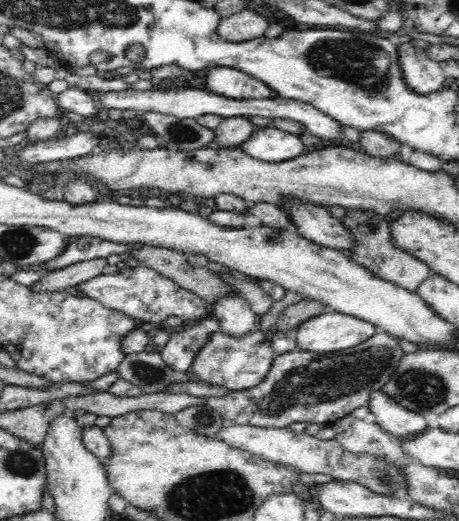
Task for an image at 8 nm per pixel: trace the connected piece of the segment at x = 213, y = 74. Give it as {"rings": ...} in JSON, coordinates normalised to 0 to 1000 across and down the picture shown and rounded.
{"rings":[[[505,129],[455,131],[447,171],[512,190],[573,190],[590,182],[580,159]]]}

